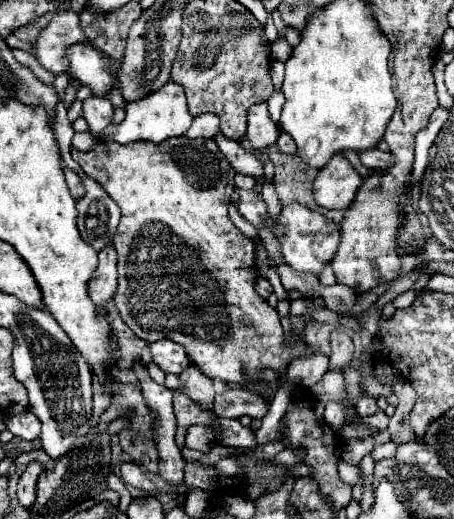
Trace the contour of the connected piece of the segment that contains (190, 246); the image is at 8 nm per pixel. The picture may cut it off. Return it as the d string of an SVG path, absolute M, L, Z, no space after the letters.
M171 137L163 143L133 141L127 145L99 139L91 151L71 149L83 173L97 179L121 207L121 223L113 237L119 255L119 285L113 297L121 319L131 331L147 343L171 339L185 347L193 365L207 377L225 383L259 381L259 369L275 369L285 379L287 365L307 353L307 345L297 337L289 341L289 351L283 351L285 339L279 315L265 299L255 293L255 243L241 235L227 215L231 191L235 187L235 169L221 155L213 139Z

